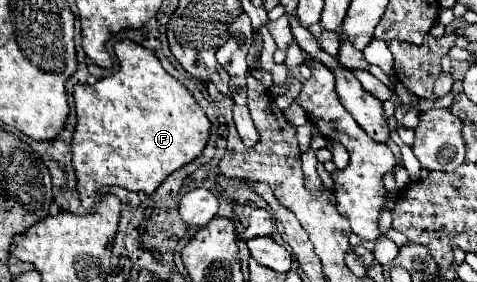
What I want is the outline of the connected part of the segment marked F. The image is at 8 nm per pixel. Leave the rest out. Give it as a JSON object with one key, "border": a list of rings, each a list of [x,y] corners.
{"border":[[[122,40],[116,44],[120,70],[96,84],[74,86],[74,110],[76,130],[72,140],[72,166],[78,178],[78,196],[84,208],[92,208],[96,194],[104,186],[122,186],[130,192],[154,194],[156,188],[174,170],[180,170],[188,162],[196,160],[208,144],[212,122],[198,106],[194,96],[172,78],[160,64],[160,60],[144,46]]]}

